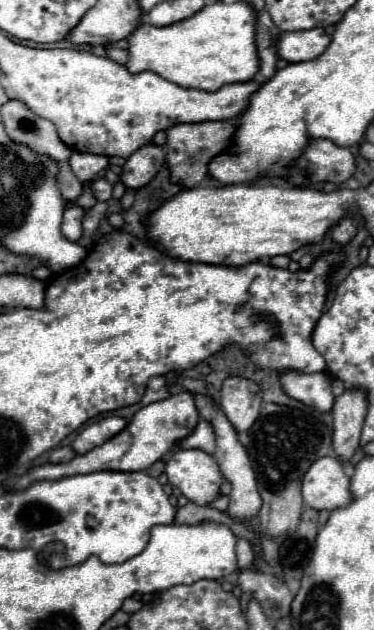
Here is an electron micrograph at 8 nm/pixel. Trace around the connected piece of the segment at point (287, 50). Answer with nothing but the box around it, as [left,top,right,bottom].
[277,27,331,63]

